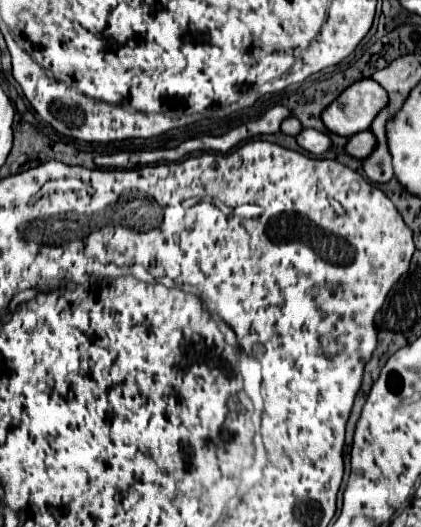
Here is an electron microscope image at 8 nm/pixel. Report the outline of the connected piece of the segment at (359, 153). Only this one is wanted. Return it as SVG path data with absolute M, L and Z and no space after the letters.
M365 131L365 133L353 135L353 139L349 139L349 143L345 145L345 151L357 159L365 159L373 153L375 147L377 147L377 139L373 131Z

